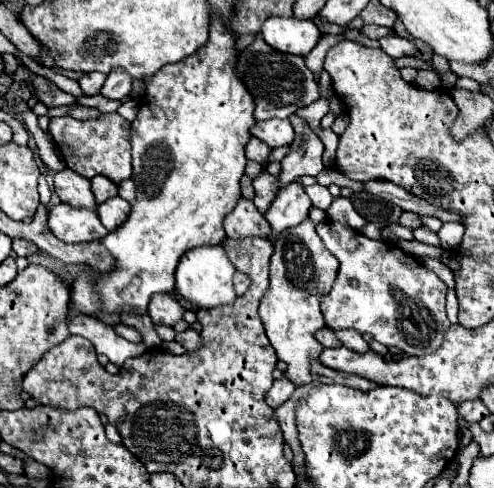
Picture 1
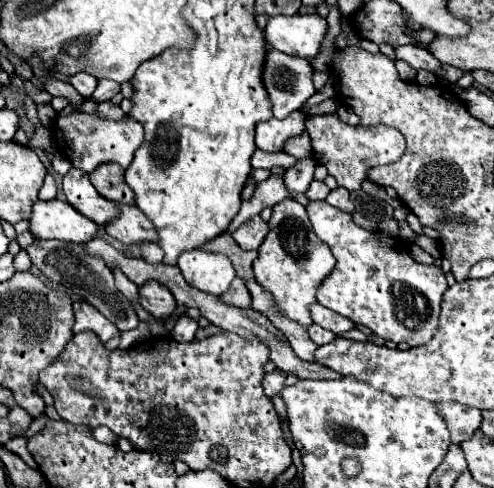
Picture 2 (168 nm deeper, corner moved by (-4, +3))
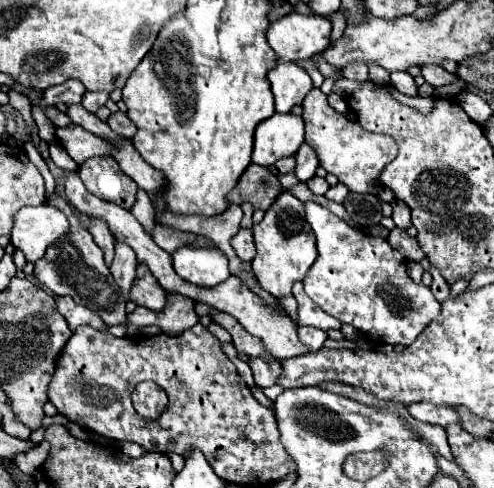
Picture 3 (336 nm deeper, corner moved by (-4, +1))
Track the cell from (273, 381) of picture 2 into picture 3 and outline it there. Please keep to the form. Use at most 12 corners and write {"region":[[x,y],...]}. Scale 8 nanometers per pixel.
{"region":[[248,357],[254,381],[270,387],[280,375],[280,363],[272,357]]}

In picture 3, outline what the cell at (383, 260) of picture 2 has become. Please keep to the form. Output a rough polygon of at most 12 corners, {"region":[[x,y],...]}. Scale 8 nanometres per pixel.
{"region":[[306,203],[304,291],[368,339],[410,345],[440,313],[386,239]]}

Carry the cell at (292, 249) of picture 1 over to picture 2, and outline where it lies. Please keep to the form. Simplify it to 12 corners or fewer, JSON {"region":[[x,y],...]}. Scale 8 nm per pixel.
{"region":[[296,199],[274,205],[254,277],[308,329],[336,259]]}

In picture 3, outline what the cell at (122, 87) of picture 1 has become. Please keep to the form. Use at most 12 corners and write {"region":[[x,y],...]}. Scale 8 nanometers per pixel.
{"region":[[104,91],[84,93],[82,107],[96,113],[106,101]]}

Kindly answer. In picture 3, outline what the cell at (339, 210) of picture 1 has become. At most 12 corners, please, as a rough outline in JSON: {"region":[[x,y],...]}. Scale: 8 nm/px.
{"region":[[344,183],[330,187],[326,197],[342,203],[348,195]]}

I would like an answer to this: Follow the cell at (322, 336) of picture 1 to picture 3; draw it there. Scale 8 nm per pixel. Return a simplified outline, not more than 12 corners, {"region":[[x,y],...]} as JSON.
{"region":[[298,327],[298,339],[310,349],[320,351],[328,339],[316,327]]}

